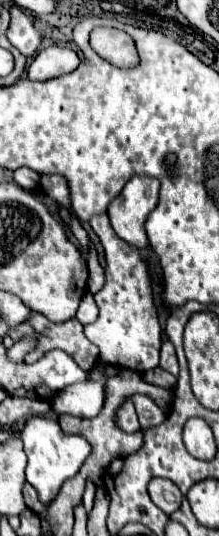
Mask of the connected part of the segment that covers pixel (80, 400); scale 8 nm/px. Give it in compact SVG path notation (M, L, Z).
M81 382L69 388L63 388L53 404L53 410L59 414L73 416L97 416L105 402L105 384L103 382Z

